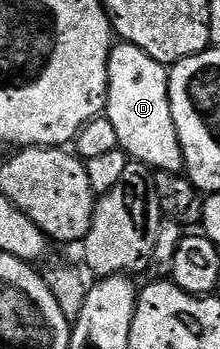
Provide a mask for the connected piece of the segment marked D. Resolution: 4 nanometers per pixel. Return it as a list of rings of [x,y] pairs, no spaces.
[[[117,43],[109,52],[107,116],[111,127],[115,127],[118,146],[124,149],[132,160],[148,165],[157,173],[181,173],[184,170],[185,160],[179,143],[179,135],[175,131],[175,119],[171,115],[169,102],[169,69],[160,65],[155,59],[151,59],[147,51],[139,51],[139,47],[134,45]]]

